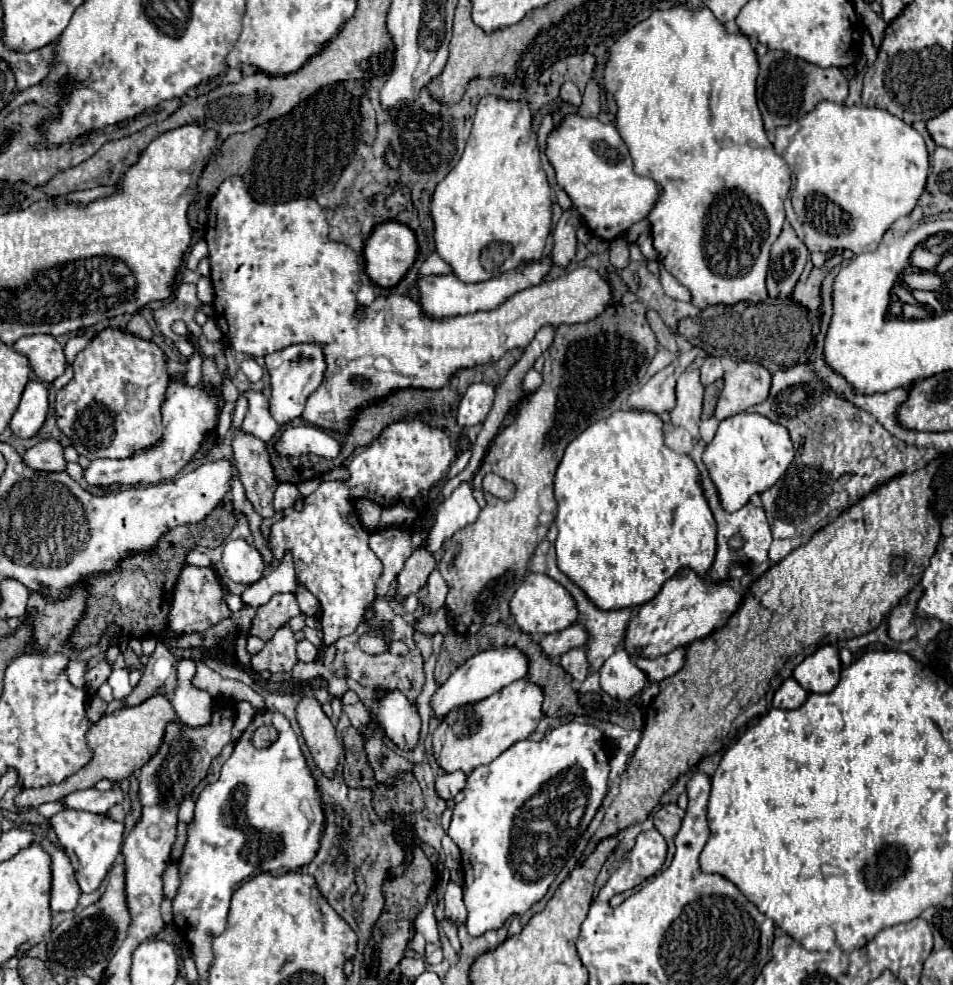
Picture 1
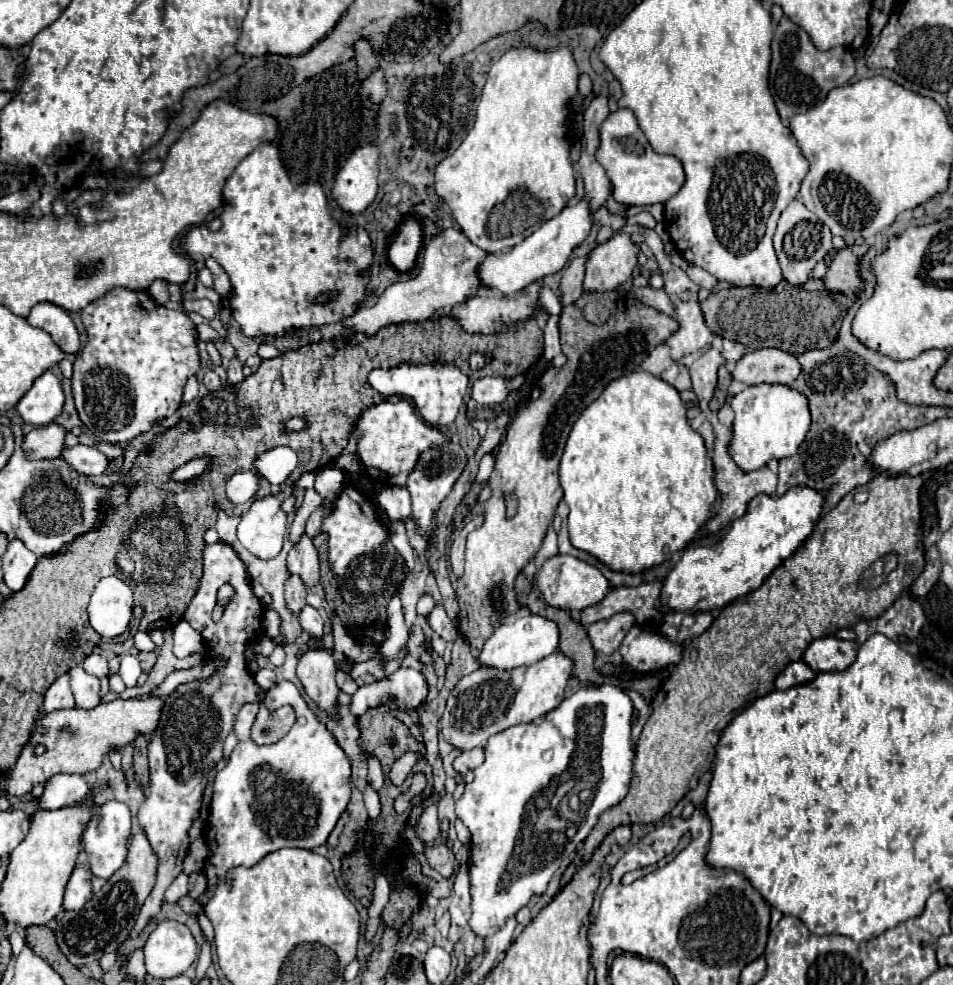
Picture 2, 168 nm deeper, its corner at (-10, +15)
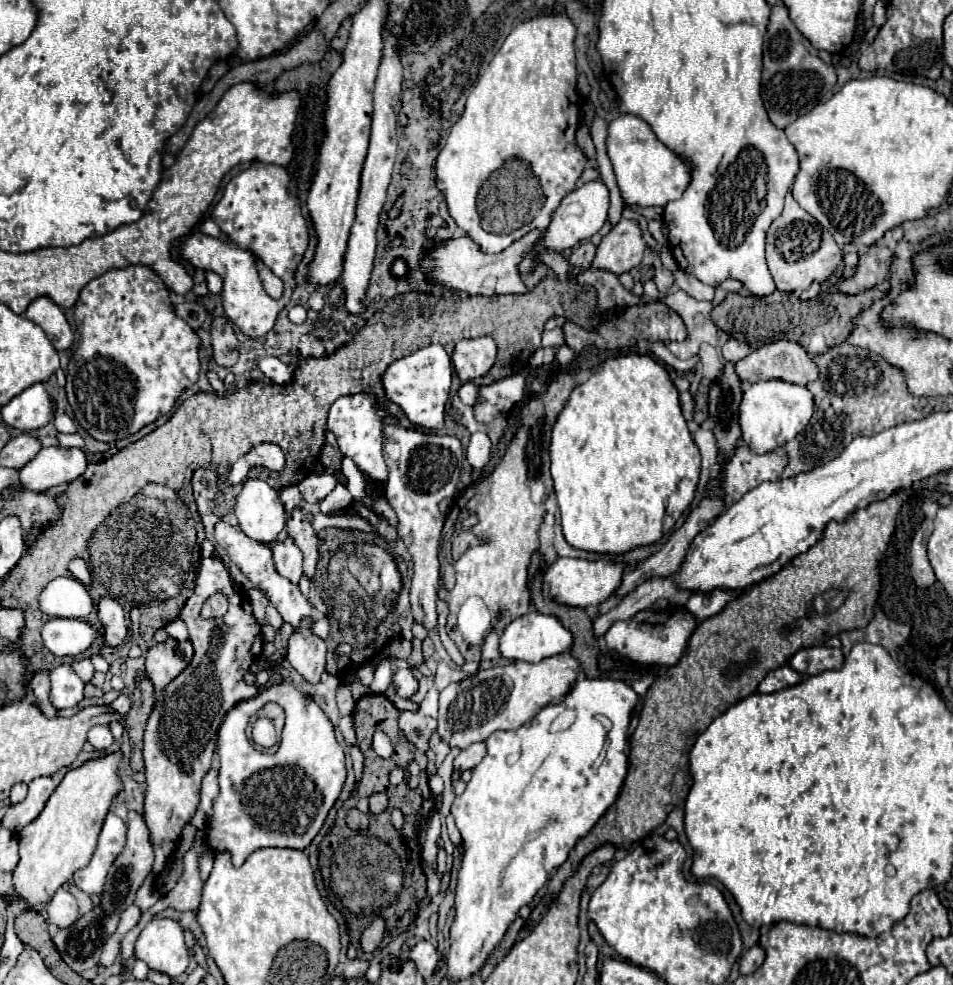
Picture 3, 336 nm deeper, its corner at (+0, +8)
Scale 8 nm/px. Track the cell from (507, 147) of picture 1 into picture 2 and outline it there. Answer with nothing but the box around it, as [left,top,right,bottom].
[435,47,579,253]

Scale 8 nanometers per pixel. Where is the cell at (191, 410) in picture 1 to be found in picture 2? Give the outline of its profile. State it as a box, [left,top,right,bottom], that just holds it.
[61,445,109,475]

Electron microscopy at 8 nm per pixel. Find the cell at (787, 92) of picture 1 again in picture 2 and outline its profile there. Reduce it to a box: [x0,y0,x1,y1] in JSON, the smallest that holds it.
[769,17,855,123]

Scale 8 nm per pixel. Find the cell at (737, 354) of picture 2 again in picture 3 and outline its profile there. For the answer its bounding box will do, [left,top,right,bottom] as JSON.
[723,338,751,362]

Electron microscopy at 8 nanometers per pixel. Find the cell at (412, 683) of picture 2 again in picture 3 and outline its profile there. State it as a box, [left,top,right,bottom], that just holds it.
[393,668,417,698]

